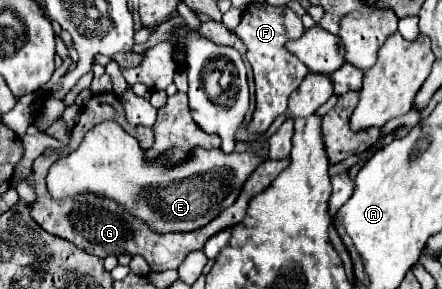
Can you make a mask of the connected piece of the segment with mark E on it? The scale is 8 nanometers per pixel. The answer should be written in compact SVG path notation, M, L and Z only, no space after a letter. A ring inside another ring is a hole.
M110 120L93 127L74 152L58 159L50 167L46 183L56 201L78 195L98 195L118 203L156 233L196 231L206 227L238 199L248 177L264 161L266 159L254 151L224 153L222 149L208 151L198 147L192 149L184 161L176 161L174 165L164 155L152 161L146 159L146 151L140 147L136 137ZM148 187L152 187L152 209L144 199L144 191Z

